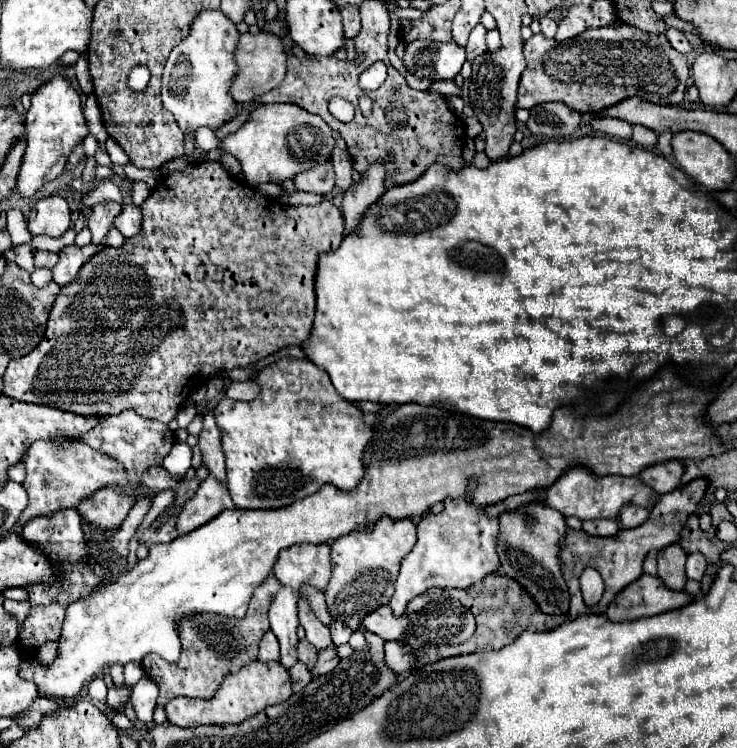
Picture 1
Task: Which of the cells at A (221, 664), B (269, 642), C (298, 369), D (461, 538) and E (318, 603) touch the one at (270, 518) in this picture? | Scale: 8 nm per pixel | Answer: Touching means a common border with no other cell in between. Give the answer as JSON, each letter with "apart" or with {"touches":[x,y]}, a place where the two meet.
{"A":{"touches":[203,614]},"B":"apart","C":{"touches":[321,487]},"D":{"touches":[468,497]},"E":"apart"}

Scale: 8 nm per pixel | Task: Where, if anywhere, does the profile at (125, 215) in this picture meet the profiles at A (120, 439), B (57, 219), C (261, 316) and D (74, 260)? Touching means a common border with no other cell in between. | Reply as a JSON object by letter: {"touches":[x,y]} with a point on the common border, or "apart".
{"A":"apart","B":"apart","C":{"touches":[140,226]},"D":"apart"}

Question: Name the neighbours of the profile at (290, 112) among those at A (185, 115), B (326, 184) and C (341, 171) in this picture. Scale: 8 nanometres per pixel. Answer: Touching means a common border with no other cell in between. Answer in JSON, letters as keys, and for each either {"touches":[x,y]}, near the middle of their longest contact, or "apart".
{"A":{"touches":[204,126]},"B":{"touches":[309,169]},"C":{"touches":[332,149]}}

